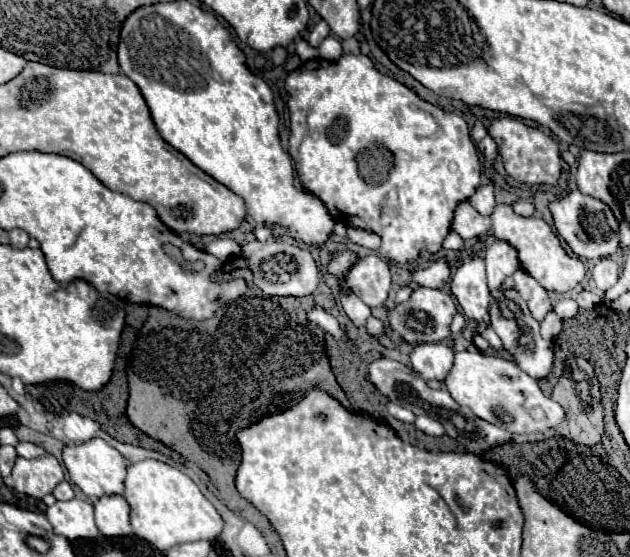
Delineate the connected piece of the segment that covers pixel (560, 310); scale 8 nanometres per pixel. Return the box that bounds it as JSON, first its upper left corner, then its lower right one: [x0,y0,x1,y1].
[553,299,579,319]

